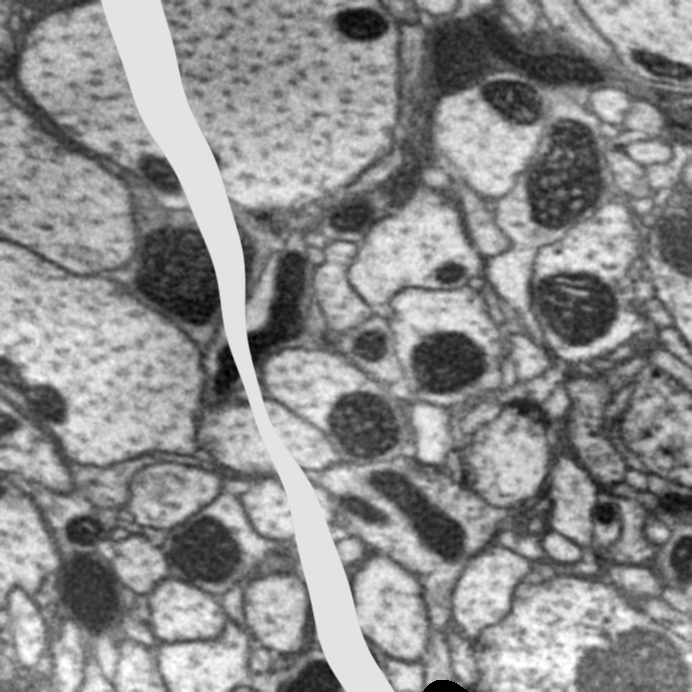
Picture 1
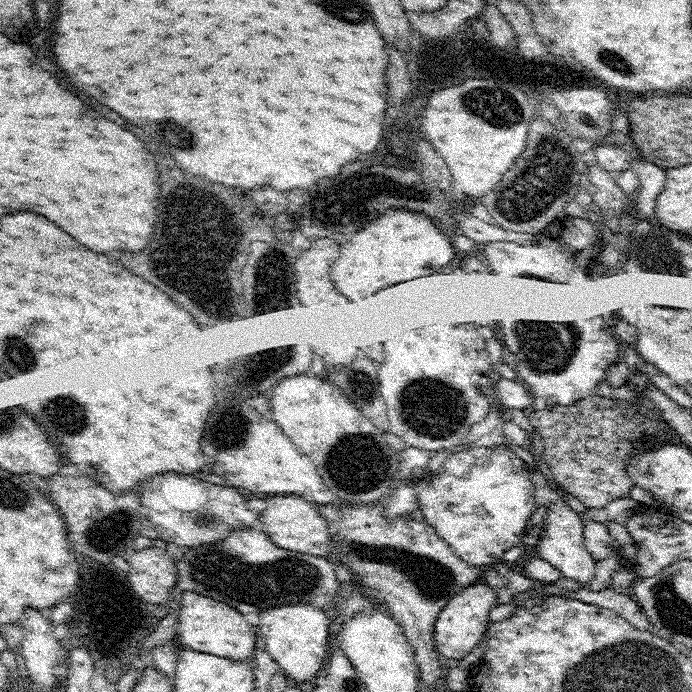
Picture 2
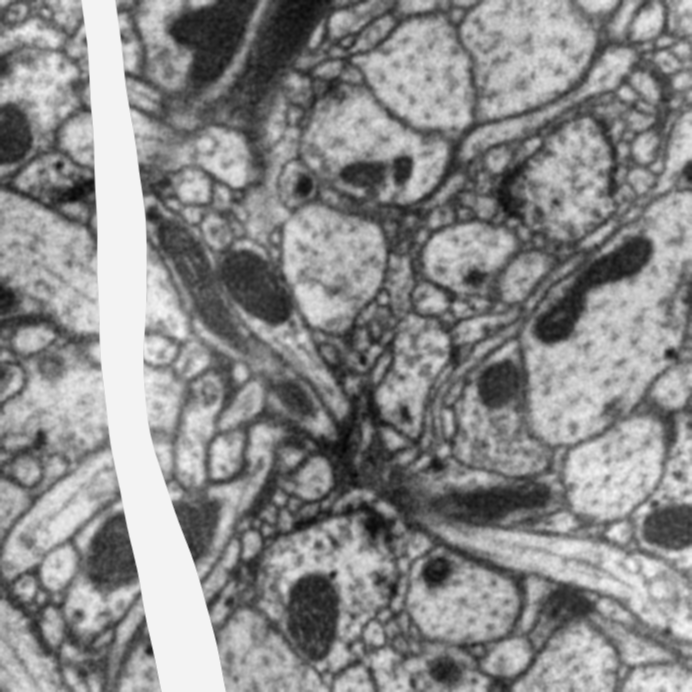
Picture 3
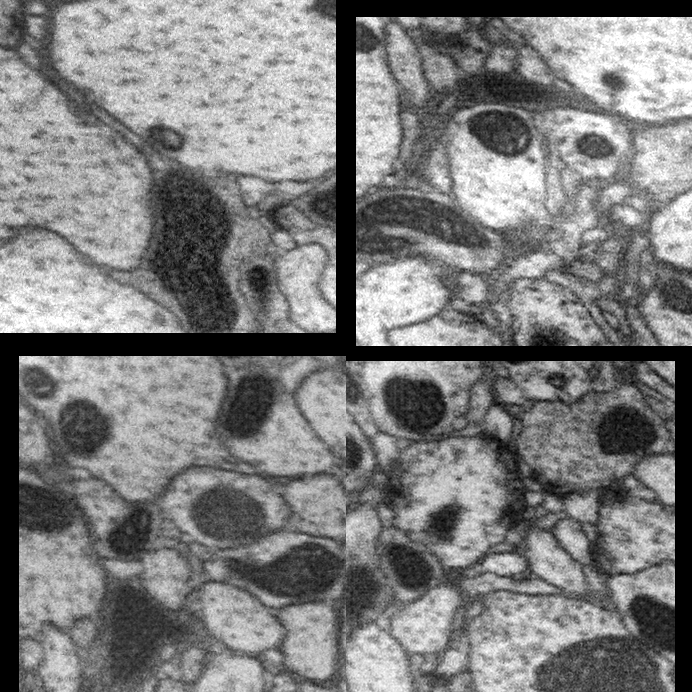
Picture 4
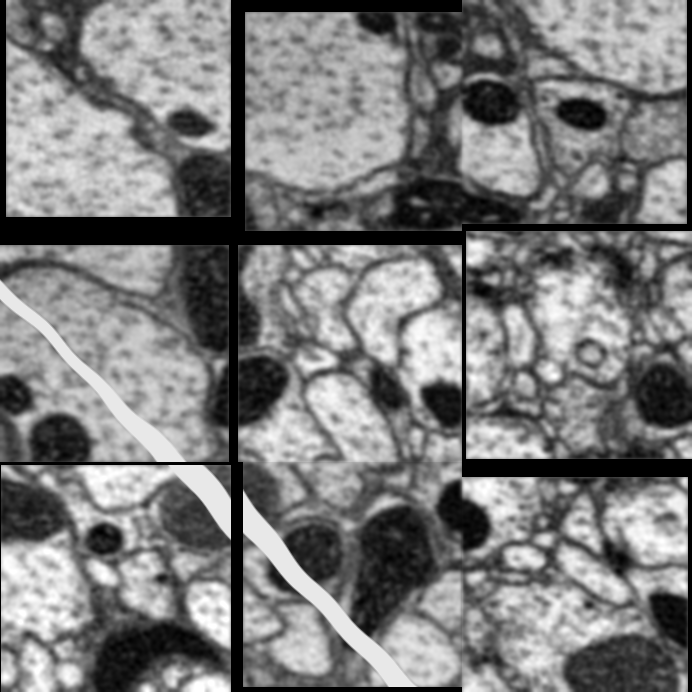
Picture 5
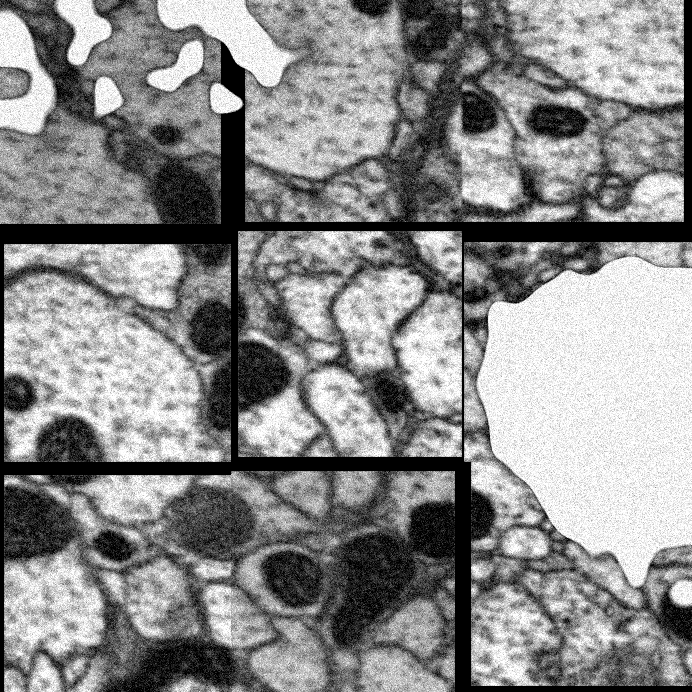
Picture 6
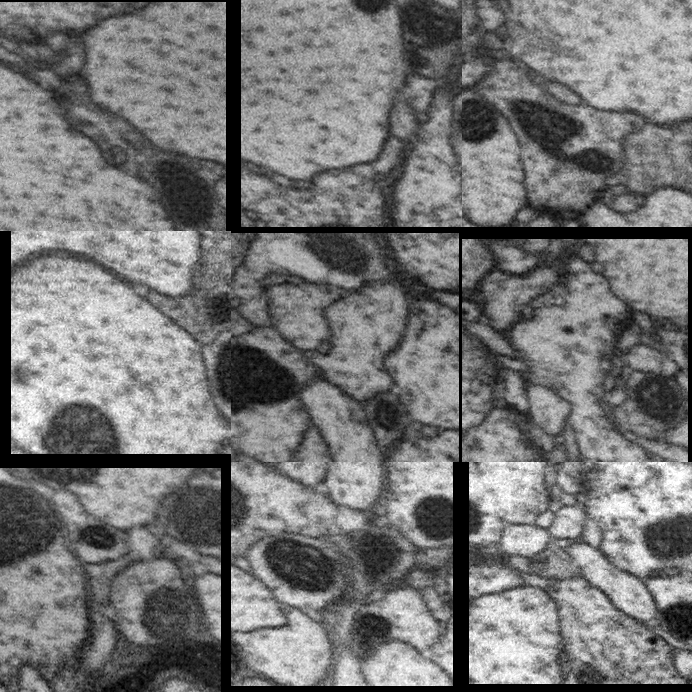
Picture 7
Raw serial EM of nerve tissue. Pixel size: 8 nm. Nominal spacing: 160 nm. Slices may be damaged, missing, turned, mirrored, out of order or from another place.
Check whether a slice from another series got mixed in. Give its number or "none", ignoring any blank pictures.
3

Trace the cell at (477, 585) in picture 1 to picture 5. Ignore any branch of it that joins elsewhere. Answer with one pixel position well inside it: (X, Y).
(452, 599)

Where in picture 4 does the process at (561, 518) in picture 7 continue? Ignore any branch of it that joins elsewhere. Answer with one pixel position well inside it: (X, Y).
(569, 532)

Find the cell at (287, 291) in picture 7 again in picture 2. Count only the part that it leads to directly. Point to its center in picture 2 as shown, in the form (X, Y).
(316, 292)

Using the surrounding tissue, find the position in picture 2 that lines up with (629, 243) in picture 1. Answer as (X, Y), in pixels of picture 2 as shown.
(596, 243)

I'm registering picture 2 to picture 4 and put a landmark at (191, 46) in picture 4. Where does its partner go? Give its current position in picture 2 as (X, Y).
(198, 32)

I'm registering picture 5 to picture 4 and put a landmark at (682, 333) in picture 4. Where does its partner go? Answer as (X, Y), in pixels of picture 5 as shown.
(690, 300)

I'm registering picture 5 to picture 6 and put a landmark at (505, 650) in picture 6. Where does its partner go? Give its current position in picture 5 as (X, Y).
(501, 663)

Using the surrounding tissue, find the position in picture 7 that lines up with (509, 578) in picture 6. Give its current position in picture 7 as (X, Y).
(507, 577)

